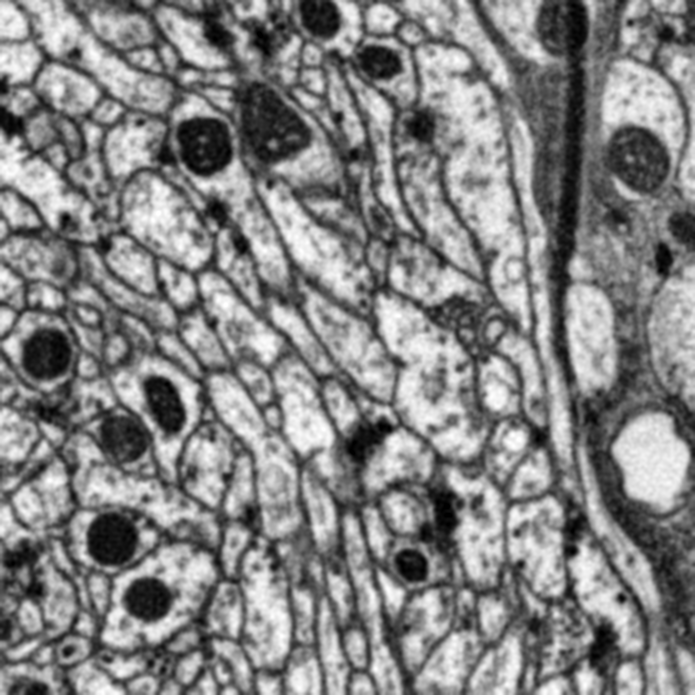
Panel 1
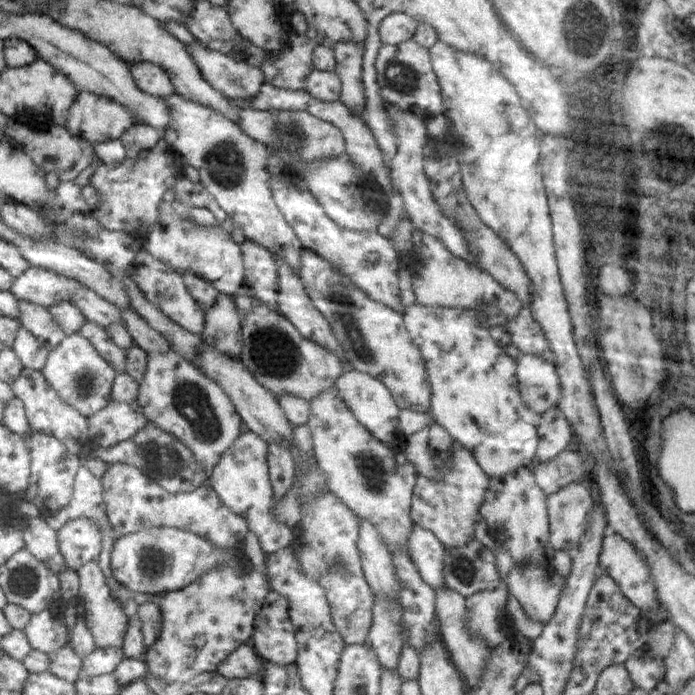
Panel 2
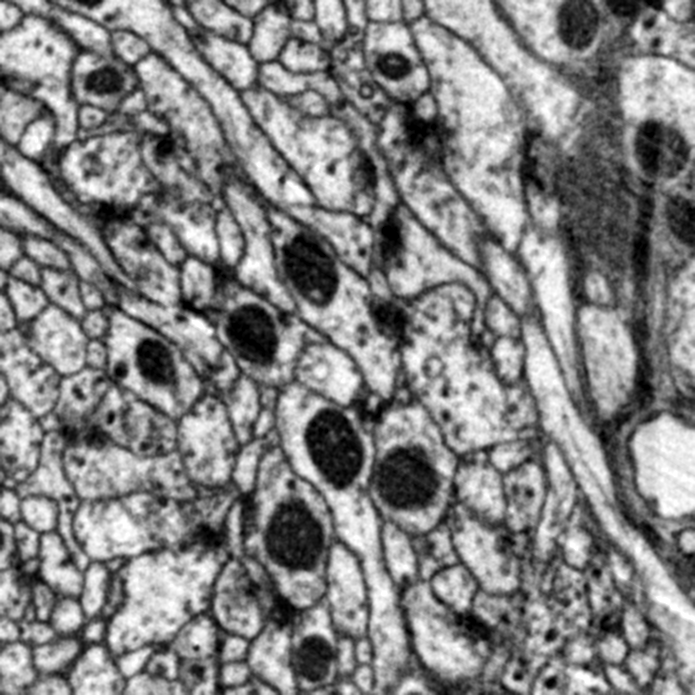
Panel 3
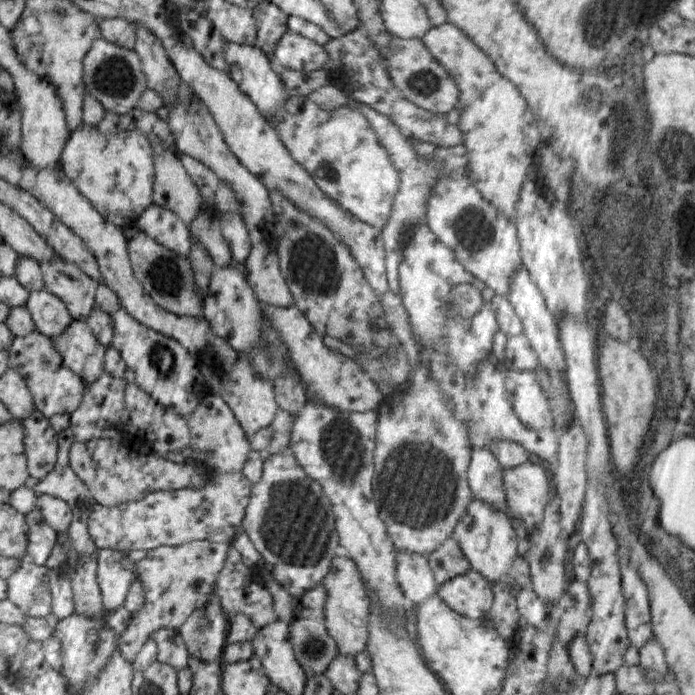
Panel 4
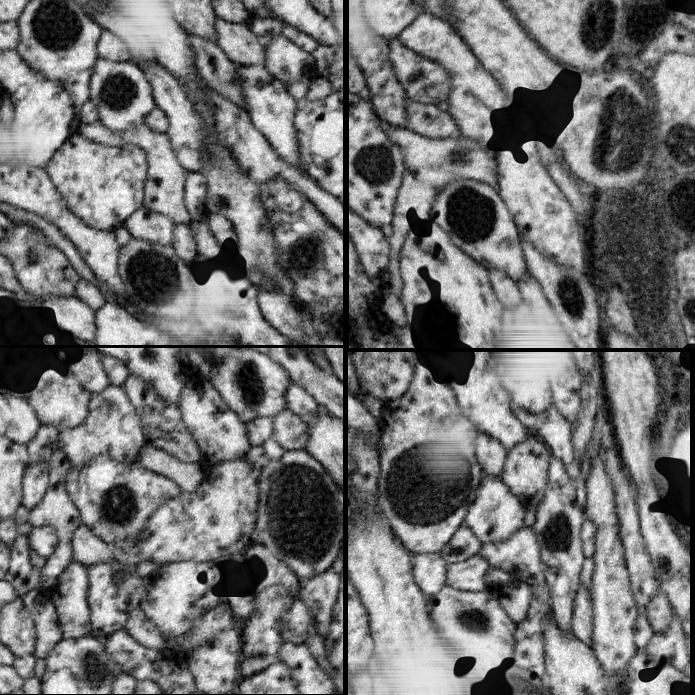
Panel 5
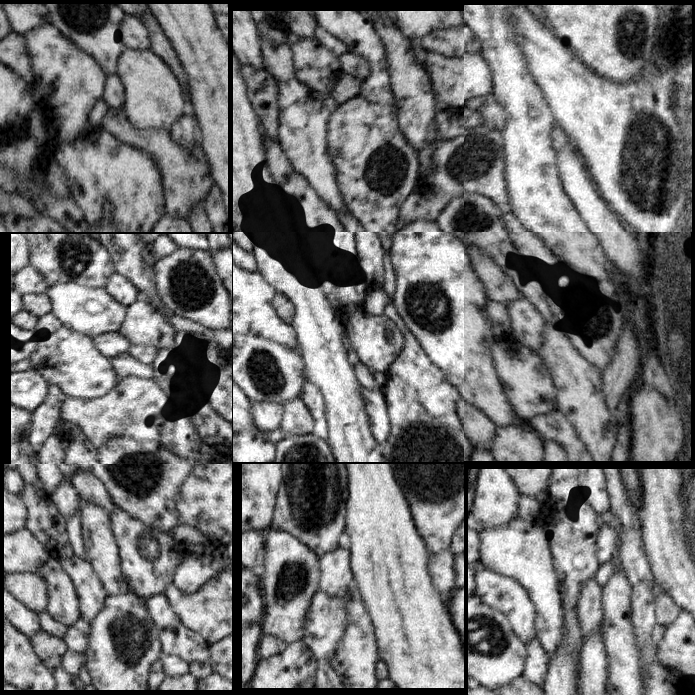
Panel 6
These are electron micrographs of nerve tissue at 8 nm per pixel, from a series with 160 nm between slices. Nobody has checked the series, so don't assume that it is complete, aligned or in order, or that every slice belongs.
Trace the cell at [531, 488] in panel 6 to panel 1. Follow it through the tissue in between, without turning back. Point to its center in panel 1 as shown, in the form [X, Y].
[536, 531]

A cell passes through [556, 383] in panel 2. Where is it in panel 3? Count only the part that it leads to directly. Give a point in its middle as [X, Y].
[508, 355]

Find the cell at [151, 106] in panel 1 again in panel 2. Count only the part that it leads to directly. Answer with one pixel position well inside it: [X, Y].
[92, 68]

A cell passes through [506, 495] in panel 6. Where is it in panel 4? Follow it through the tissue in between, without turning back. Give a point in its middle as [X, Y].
[490, 544]

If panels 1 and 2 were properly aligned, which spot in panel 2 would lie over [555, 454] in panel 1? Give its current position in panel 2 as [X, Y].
[589, 454]

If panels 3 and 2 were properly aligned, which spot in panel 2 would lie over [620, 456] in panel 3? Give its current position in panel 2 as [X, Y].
[660, 462]

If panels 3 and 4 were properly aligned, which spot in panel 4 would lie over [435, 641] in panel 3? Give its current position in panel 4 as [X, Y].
[437, 656]

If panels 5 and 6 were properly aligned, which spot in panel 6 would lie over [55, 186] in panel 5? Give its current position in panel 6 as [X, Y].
[78, 190]

